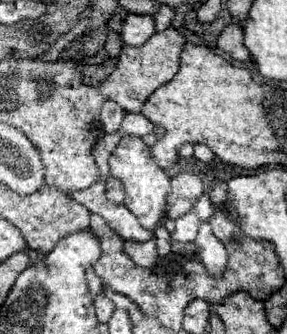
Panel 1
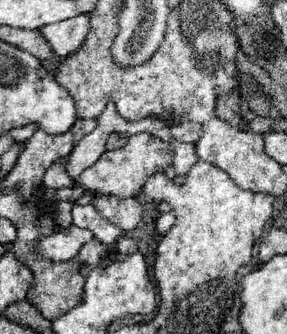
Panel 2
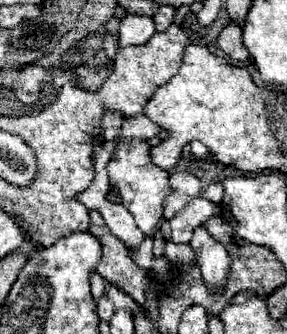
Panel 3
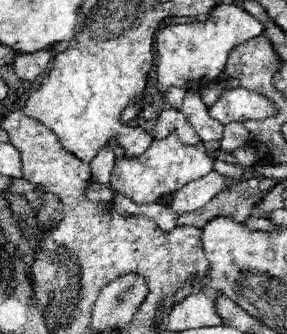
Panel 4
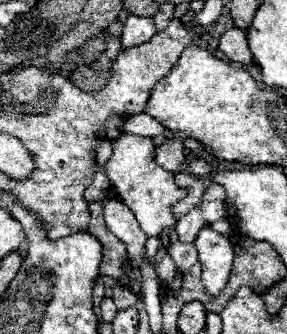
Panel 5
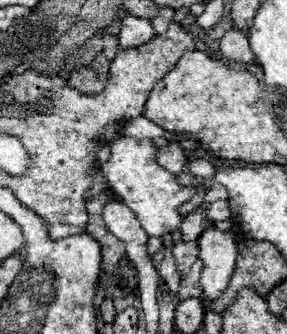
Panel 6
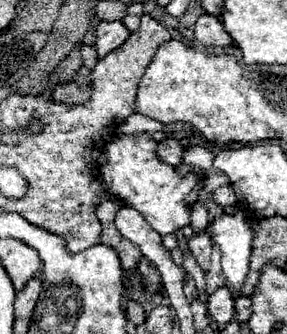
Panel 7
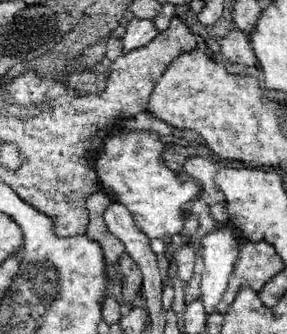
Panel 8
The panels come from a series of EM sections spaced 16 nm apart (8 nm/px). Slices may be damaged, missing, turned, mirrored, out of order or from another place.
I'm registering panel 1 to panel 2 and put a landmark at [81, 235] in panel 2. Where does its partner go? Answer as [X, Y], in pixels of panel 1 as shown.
[205, 234]

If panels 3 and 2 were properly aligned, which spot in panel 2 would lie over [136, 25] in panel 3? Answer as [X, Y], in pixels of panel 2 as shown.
[284, 147]

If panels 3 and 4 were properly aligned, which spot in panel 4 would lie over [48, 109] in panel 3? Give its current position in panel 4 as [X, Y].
[76, 256]

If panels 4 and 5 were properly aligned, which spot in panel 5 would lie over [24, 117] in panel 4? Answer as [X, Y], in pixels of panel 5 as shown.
[182, 43]

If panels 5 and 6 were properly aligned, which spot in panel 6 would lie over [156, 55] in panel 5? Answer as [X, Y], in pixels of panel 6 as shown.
[155, 57]

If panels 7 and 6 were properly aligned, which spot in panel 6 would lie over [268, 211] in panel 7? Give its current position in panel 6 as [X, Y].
[259, 233]

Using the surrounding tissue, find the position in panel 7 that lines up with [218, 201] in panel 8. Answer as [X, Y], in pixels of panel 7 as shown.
[222, 185]

